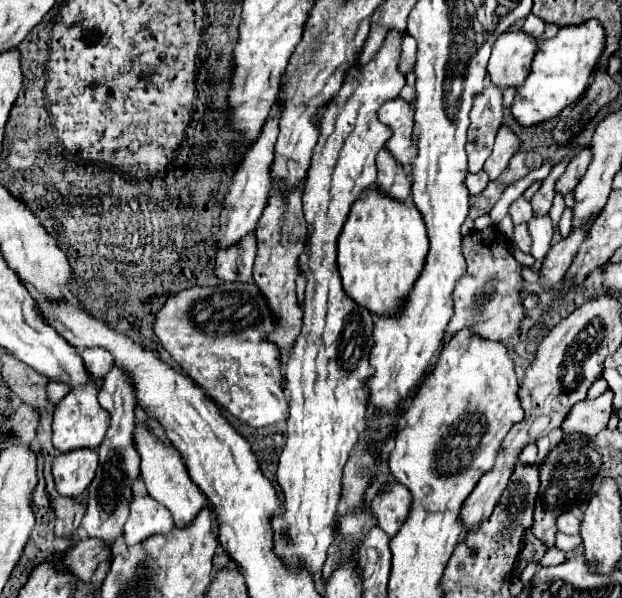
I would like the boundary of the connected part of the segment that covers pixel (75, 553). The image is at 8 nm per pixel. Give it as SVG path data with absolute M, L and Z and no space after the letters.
M86 538L72 546L64 556L64 568L70 570L78 580L90 582L98 564L112 560L112 550L100 538Z

